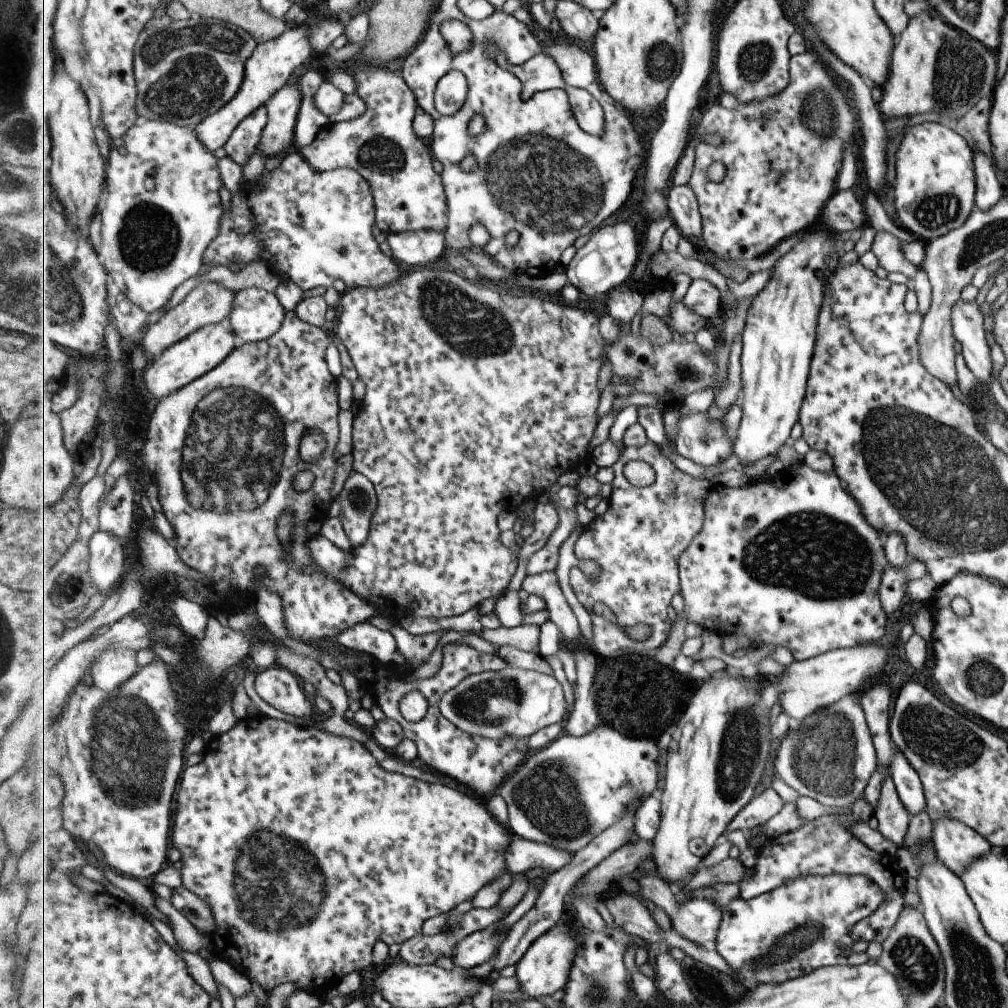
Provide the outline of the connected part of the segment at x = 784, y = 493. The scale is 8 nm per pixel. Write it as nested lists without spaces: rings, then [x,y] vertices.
[[[801,462],[793,470],[771,478],[751,481],[739,488],[714,484],[706,496],[704,509],[706,517],[702,531],[680,556],[681,595],[689,622],[697,623],[707,630],[714,630],[722,637],[728,634],[749,636],[753,645],[772,644],[774,647],[787,647],[797,661],[811,659],[827,651],[853,648],[857,645],[871,645],[883,636],[886,616],[881,610],[877,589],[881,573],[888,562],[879,544],[878,532],[867,524],[857,500],[845,490],[843,482],[837,478],[835,473],[820,473]]]

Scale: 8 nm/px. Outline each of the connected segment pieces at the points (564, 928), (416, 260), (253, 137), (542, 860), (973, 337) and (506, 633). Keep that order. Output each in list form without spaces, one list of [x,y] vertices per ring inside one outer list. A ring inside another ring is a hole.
[[[573,922],[571,925],[562,924],[554,926],[549,932],[543,934],[525,953],[525,956],[515,965],[515,977],[519,984],[519,990],[527,994],[529,998],[539,1001],[541,996],[555,994],[557,990],[566,988],[570,979],[570,974],[577,956],[576,932],[573,928],[579,928],[579,923]]]
[[[435,229],[391,233],[387,236],[394,258],[409,266],[427,266],[448,252],[446,233]]]
[[[265,105],[250,114],[233,132],[225,146],[222,146],[226,157],[235,162],[247,164],[257,152],[259,141],[268,123],[268,110]]]
[[[515,836],[508,848],[507,864],[512,874],[525,873],[539,866],[548,873],[546,877],[540,878],[547,880],[551,874],[570,863],[572,856],[573,854],[565,849]]]
[[[955,301],[950,312],[952,335],[961,346],[961,356],[978,383],[991,380],[989,347],[982,327],[982,315],[975,301]]]
[[[525,625],[513,628],[505,628],[503,626],[498,629],[481,629],[480,631],[468,632],[475,634],[491,644],[500,646],[512,646],[522,651],[540,652],[540,634],[542,633],[541,626]]]

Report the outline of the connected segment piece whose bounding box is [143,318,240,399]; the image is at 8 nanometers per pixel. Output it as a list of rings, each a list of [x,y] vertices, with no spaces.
[[[229,318],[201,327],[192,335],[187,336],[187,338],[180,340],[179,343],[169,347],[167,351],[162,352],[151,363],[148,363],[143,376],[145,387],[148,392],[158,399],[172,395],[175,391],[187,387],[194,380],[207,375],[209,371],[223,363],[239,345],[240,340],[231,326]]]

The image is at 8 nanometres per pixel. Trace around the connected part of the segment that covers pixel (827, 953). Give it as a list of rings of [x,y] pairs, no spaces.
[[[863,875],[801,877],[754,899],[734,900],[724,910],[715,948],[736,970],[739,980],[746,984],[746,988],[756,987],[761,983],[785,983],[821,967],[845,965],[845,959],[839,955],[843,949],[837,942],[847,941],[851,928],[881,904],[882,896],[879,885]]]

